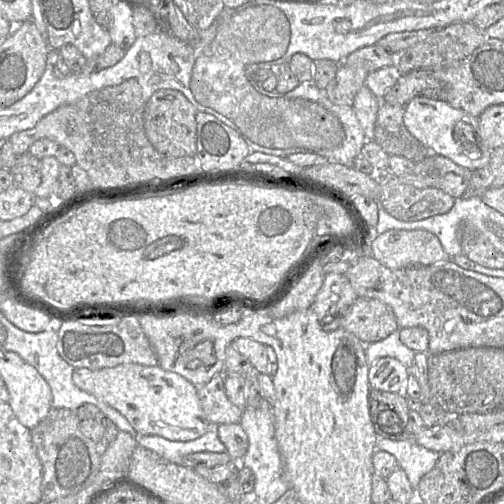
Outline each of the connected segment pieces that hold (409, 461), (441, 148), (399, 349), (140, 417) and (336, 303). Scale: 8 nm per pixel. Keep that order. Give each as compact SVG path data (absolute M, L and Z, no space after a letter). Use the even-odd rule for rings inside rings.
M377 437L375 446L376 451L386 451L395 457L415 490L416 499L419 481L434 468L441 453L420 446L413 437L399 441Z
M413 98L404 106L403 122L408 131L432 154L446 157L459 166L474 171L486 166L490 160L492 150L479 141L476 133L478 117L453 108L444 100ZM457 124L462 126L459 131L455 129Z
M399 330L380 341L365 344L365 357L369 367L380 358L392 357L411 369L415 353L400 341Z
M128 363L100 370L75 368L72 380L79 389L120 412L134 428L136 435L158 435L171 441L191 441L208 431L210 422L201 408L197 387L181 375L166 371L159 365L144 366Z
M330 273L311 305L320 327L331 332L341 327L343 314L358 298L349 280L344 274Z

